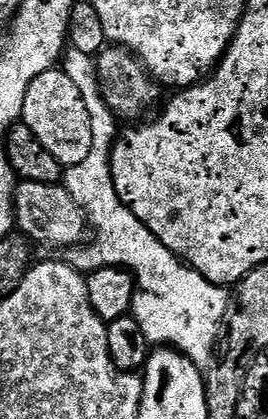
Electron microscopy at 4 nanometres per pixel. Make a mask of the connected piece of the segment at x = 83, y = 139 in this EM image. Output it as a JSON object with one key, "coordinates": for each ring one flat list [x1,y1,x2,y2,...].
{"coordinates":[[54,67,43,71,31,87,27,87,27,95,23,99,21,121,31,132,35,139,59,159,62,167,82,163,91,150,91,120,87,113,87,106,83,101,78,87,71,83,61,67]]}

